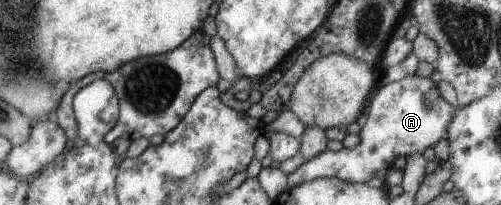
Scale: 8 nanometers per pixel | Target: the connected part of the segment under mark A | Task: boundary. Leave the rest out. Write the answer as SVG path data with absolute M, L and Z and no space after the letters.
M407 75L398 82L380 88L369 103L366 118L361 121L360 143L344 147L339 152L319 153L298 170L287 176L288 189L321 178L339 178L351 183L367 183L380 171L387 171L399 156L412 157L433 149L440 140L447 139L456 112L448 104L431 78Z

